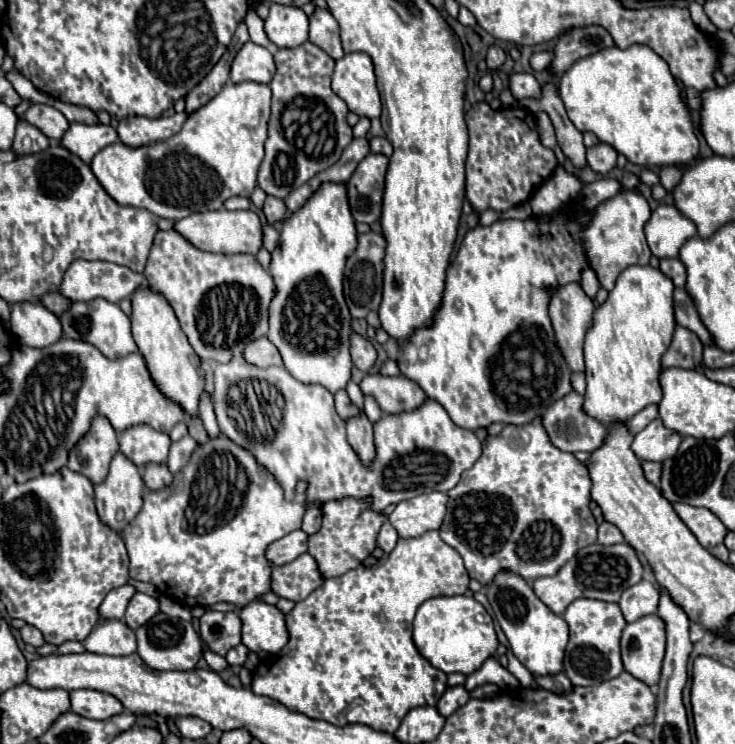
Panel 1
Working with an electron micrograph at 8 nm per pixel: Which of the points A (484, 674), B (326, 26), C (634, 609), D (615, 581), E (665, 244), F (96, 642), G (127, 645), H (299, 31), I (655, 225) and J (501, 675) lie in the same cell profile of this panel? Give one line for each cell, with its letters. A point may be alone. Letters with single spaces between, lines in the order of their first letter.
A J
B
C
D
E I
F G
H

